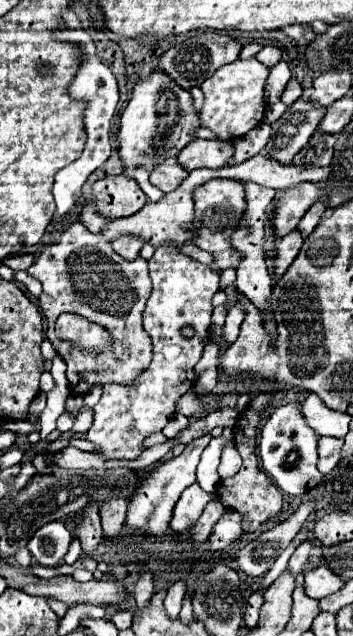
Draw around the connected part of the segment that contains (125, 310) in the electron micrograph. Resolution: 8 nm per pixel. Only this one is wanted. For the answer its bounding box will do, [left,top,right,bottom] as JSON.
[27,222,151,394]

